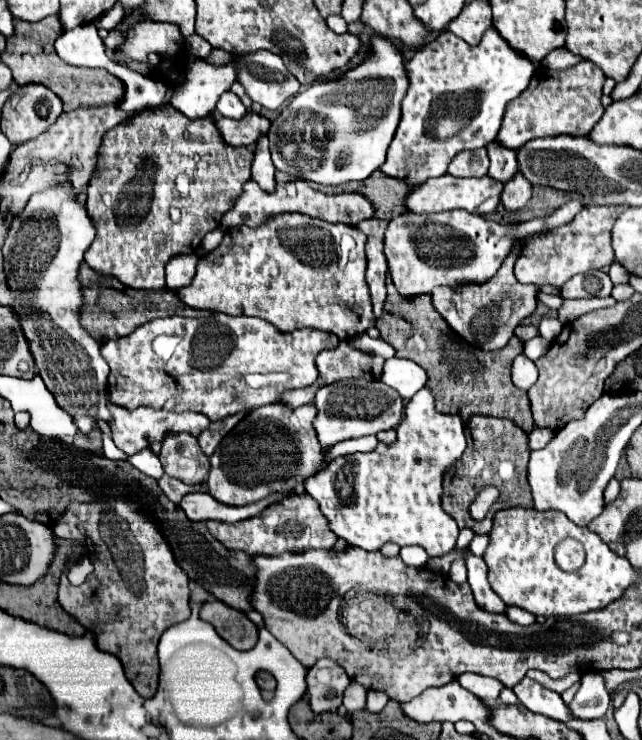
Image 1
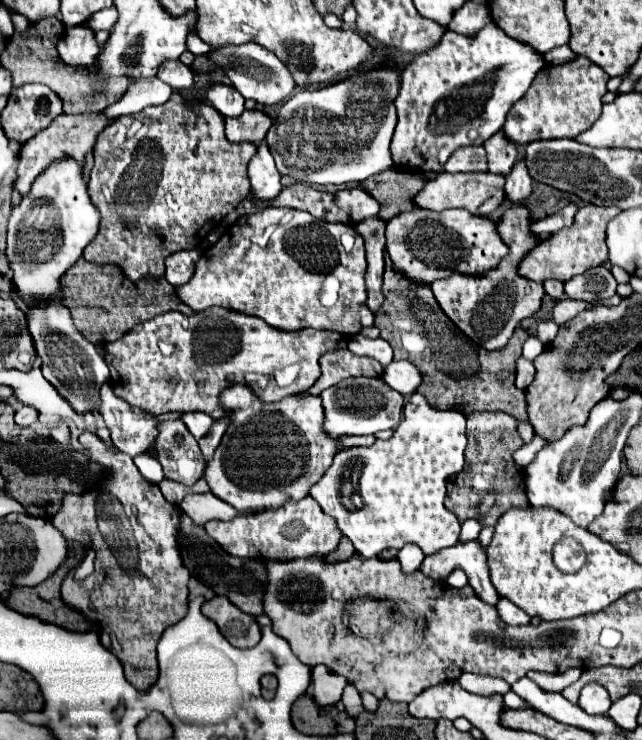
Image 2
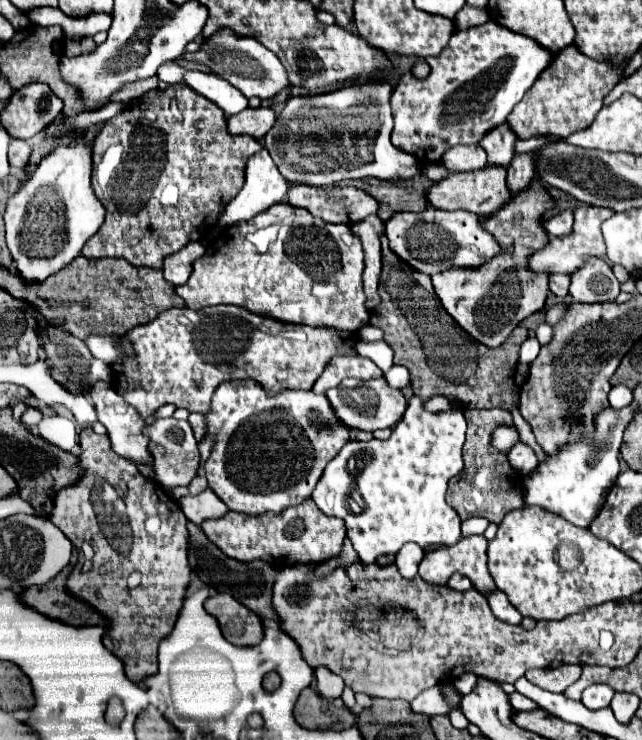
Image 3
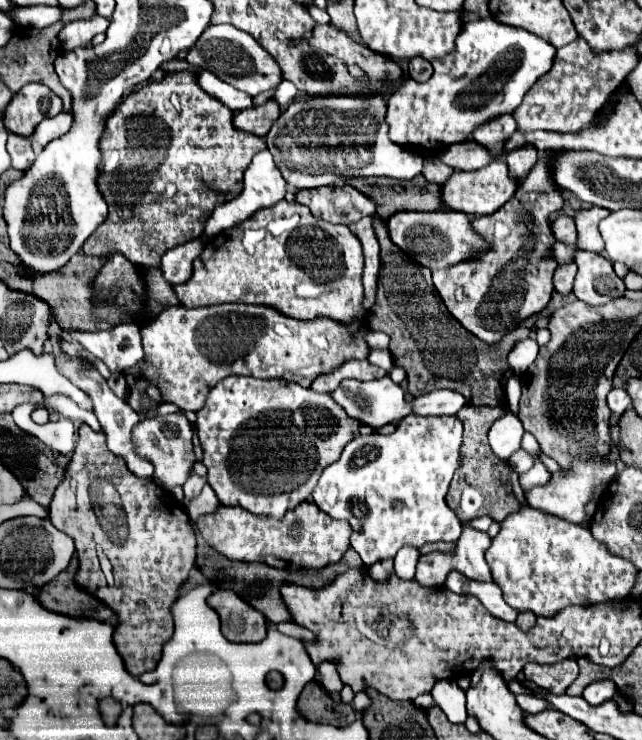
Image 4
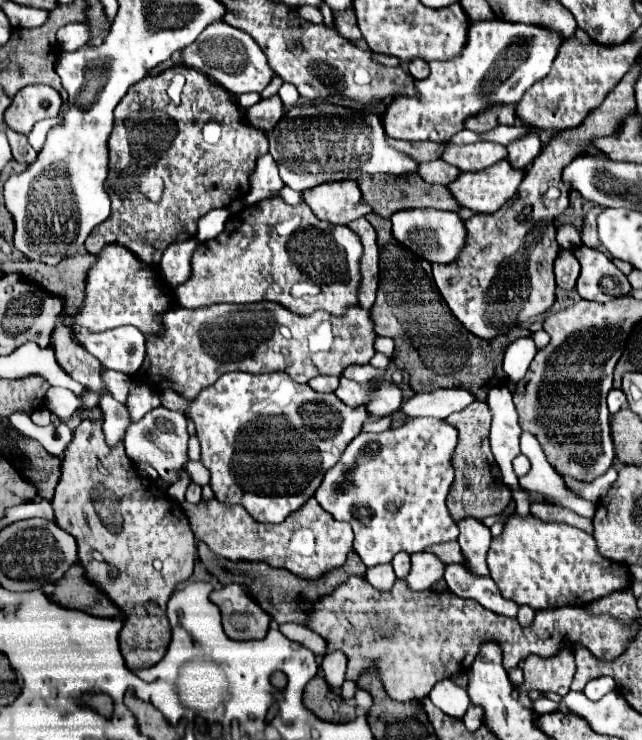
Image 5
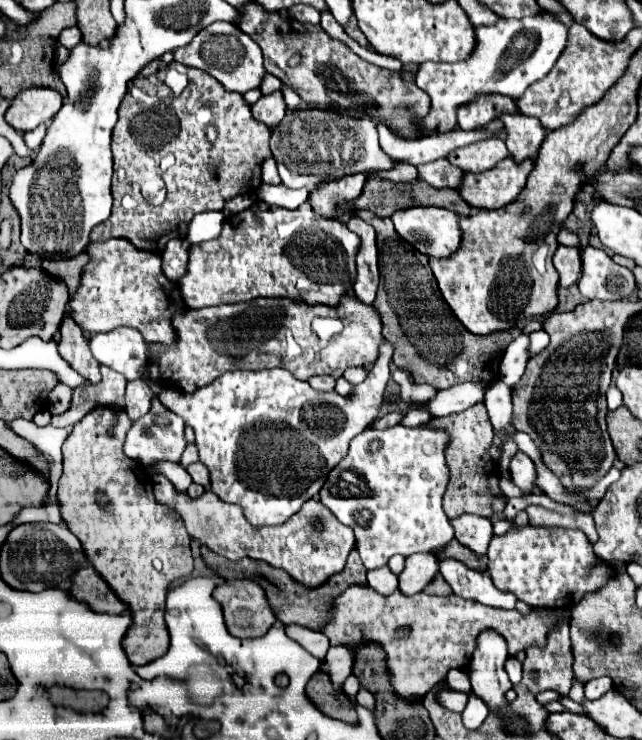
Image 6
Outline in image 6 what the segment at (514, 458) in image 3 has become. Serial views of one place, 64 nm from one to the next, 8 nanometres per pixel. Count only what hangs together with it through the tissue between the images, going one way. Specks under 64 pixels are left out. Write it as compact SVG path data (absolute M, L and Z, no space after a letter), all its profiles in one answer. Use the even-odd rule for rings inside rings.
M518 450L510 460L510 478L522 490L524 496L530 496L536 486L536 466L530 456Z

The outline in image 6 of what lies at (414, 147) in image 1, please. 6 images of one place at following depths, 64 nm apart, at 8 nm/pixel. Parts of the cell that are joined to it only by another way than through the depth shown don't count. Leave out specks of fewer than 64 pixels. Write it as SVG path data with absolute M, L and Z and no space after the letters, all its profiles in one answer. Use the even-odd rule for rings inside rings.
M540 12L538 16L520 20L500 18L492 26L478 26L476 50L466 62L426 62L416 72L418 88L422 88L432 100L430 114L420 124L422 134L428 136L458 128L456 106L474 100L474 96L478 94L498 92L512 98L520 98L530 84L544 78L552 70L552 66L566 48L566 38L566 24L562 24L552 12Z

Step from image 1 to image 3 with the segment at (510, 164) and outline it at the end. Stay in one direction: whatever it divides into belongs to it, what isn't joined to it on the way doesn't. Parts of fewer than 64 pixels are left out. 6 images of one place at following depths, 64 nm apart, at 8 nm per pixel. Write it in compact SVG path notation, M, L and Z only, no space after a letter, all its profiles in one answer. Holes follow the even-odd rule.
M500 124L494 128L494 132L488 132L486 138L482 138L478 144L486 150L488 154L488 164L498 164L498 166L508 166L512 156L514 156L514 132L510 130L510 124Z

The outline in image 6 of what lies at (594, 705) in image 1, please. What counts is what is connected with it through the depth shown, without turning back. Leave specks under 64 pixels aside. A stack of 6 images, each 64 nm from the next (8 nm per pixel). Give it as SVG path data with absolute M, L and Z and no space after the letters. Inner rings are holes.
M608 676L594 678L594 680L586 682L586 698L588 698L588 700L596 700L596 698L600 698L602 694L606 694L610 688L612 688L612 680L610 680Z

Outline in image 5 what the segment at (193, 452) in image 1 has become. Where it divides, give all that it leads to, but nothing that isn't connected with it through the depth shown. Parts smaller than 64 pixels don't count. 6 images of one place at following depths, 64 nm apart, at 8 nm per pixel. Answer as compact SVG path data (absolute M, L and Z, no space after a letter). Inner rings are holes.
M158 406L156 410L148 412L142 420L130 424L130 428L126 430L126 436L124 436L124 446L126 446L126 454L132 462L146 462L146 464L154 466L156 472L160 474L160 478L164 482L172 484L176 480L176 472L182 470L184 464L188 462L186 418L178 412L170 412L162 406Z

